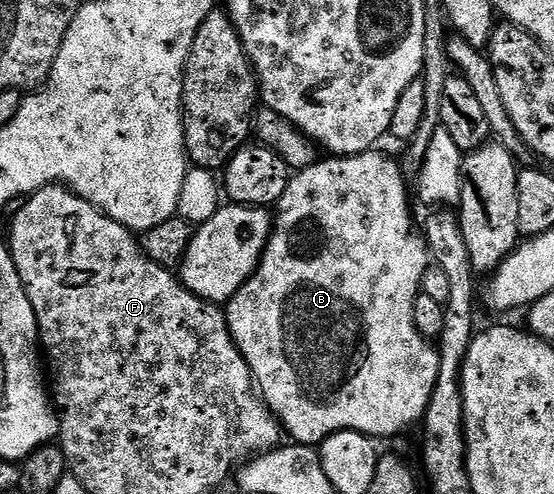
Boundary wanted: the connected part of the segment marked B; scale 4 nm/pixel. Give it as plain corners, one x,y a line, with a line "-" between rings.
372,149
361,154
331,156
327,162
318,160
311,168
298,170
290,177
287,192
283,192
275,207
275,225
257,271
224,307
229,331
243,360
247,360
251,368
261,401
280,422
282,431
288,437
290,434
294,443
303,446
320,447
327,436
340,430
359,432
374,440
393,438
413,425
416,427
424,419
431,392
435,392
435,380
439,376
439,349
415,328
413,316
414,301
420,293
423,272
429,265
428,247
413,230
405,186
407,180
400,163
379,151

